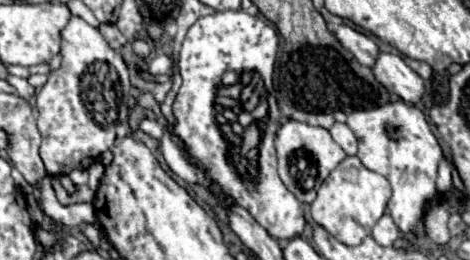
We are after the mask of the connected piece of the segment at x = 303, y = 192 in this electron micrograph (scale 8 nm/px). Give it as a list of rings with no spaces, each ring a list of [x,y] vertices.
[[[287,120],[277,132],[277,158],[279,158],[279,178],[297,196],[299,202],[311,204],[317,196],[319,186],[345,158],[343,148],[331,138],[329,130],[319,126],[309,126],[297,120]]]

